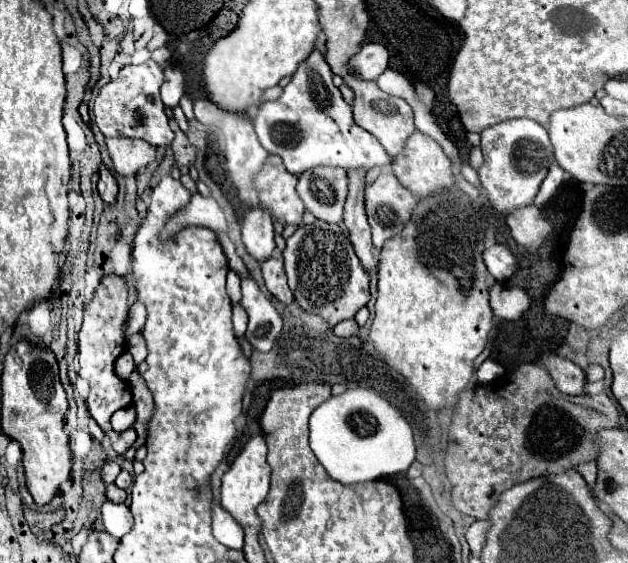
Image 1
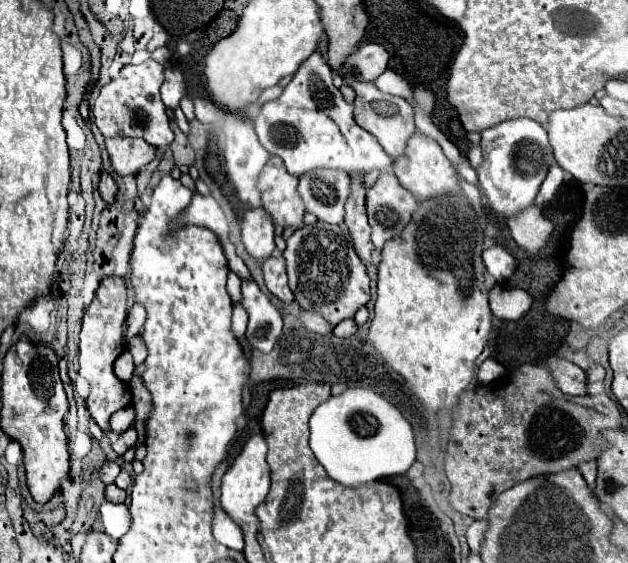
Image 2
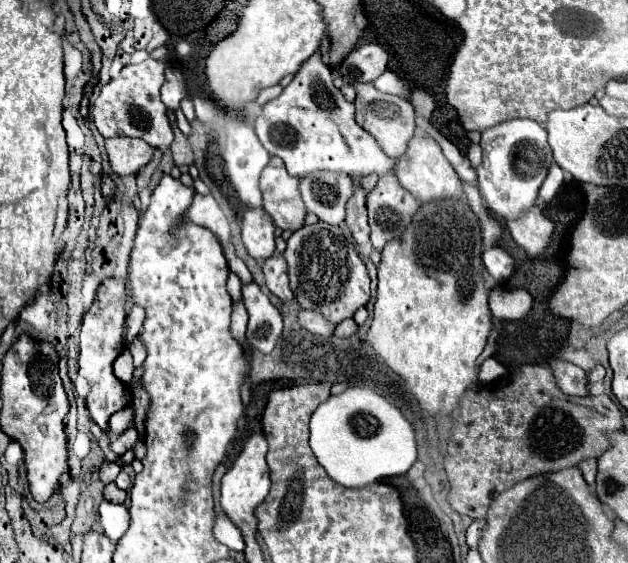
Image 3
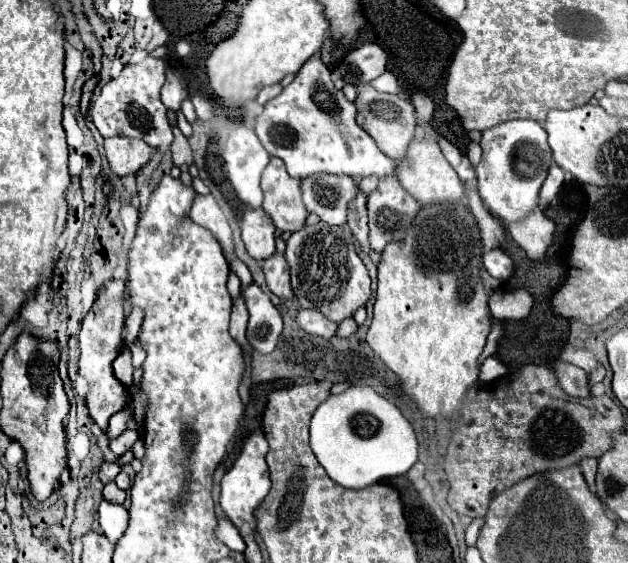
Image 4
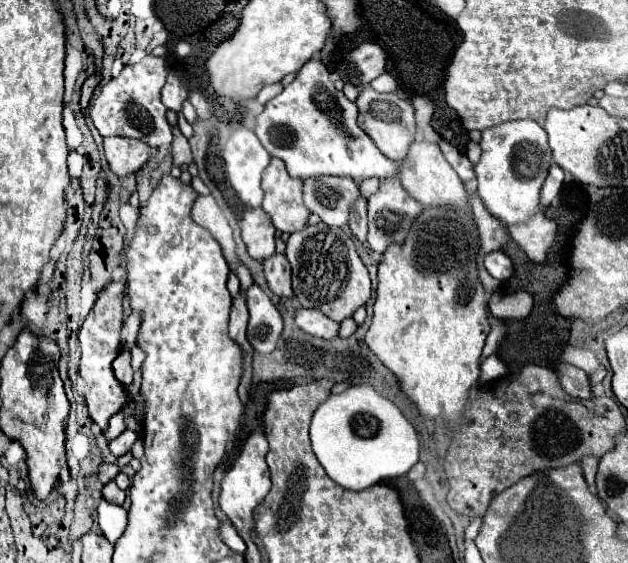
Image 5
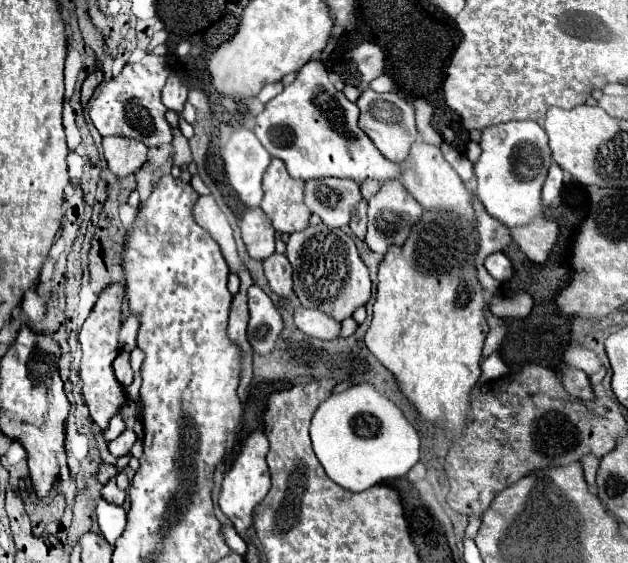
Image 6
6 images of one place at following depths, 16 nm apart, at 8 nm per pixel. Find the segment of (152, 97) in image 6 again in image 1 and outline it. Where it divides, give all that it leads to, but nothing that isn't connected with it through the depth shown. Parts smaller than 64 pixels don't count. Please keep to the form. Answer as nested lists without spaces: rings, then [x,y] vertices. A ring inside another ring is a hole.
[[[146,60],[138,66],[124,66],[120,70],[120,76],[106,86],[102,86],[100,94],[94,100],[94,122],[100,128],[100,132],[110,136],[130,136],[130,138],[142,138],[152,146],[170,146],[174,134],[168,126],[168,116],[164,112],[164,104],[160,100],[160,86],[164,82],[164,68],[154,62]]]

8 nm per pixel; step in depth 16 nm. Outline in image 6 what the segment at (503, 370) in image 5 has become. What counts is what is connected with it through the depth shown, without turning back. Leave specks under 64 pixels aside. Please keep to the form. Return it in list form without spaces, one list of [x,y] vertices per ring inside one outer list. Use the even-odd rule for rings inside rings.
[[[494,352],[494,354],[490,354],[488,358],[484,358],[484,362],[482,362],[482,380],[484,380],[484,382],[498,380],[498,378],[502,378],[502,376],[506,376],[506,374],[508,374],[508,366],[506,366],[506,362],[502,360],[500,352]]]

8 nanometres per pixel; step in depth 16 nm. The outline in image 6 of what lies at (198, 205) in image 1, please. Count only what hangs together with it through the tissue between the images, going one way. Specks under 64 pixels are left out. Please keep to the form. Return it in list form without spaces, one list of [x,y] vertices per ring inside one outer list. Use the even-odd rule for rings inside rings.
[[[200,196],[196,206],[194,206],[194,218],[220,244],[230,272],[238,274],[244,268],[244,264],[242,264],[242,260],[236,252],[236,242],[232,238],[232,228],[228,224],[224,212],[218,208],[216,200],[212,196]]]

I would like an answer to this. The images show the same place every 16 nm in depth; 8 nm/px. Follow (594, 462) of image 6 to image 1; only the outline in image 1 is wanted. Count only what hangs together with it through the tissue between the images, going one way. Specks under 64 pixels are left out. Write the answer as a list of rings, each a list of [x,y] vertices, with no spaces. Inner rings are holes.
[[[592,460],[592,462],[580,464],[576,470],[578,470],[578,472],[582,472],[582,478],[586,480],[586,484],[588,484],[590,488],[594,488],[594,480],[596,480],[596,462]]]

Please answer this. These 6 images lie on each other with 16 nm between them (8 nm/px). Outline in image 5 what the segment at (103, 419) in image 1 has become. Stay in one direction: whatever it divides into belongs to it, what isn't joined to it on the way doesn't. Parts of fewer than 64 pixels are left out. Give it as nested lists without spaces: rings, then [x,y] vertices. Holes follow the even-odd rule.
[[[110,282],[100,294],[98,300],[92,308],[92,312],[88,314],[88,318],[84,320],[78,340],[80,340],[80,348],[82,348],[82,360],[80,360],[80,376],[84,378],[86,386],[88,386],[88,394],[84,394],[86,398],[86,406],[90,410],[90,418],[102,428],[108,428],[108,420],[122,410],[122,406],[128,402],[126,390],[124,386],[116,380],[114,370],[112,370],[112,362],[120,352],[120,328],[122,328],[122,292],[124,292],[124,282]]]

